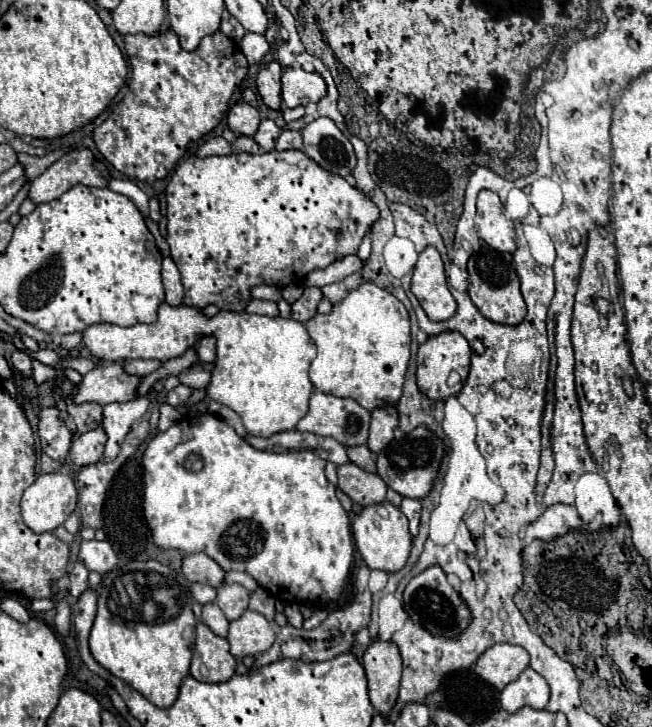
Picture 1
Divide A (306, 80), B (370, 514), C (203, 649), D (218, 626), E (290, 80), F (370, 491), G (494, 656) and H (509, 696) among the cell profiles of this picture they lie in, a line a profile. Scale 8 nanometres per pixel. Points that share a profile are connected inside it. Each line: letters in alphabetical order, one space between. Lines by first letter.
A E
B
C
D
F
G
H

